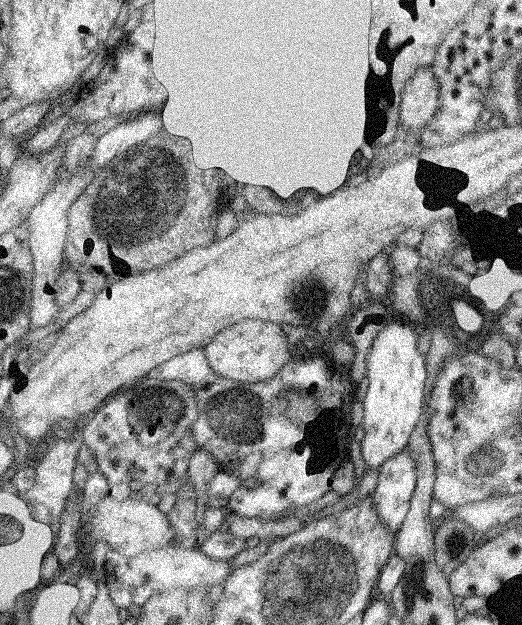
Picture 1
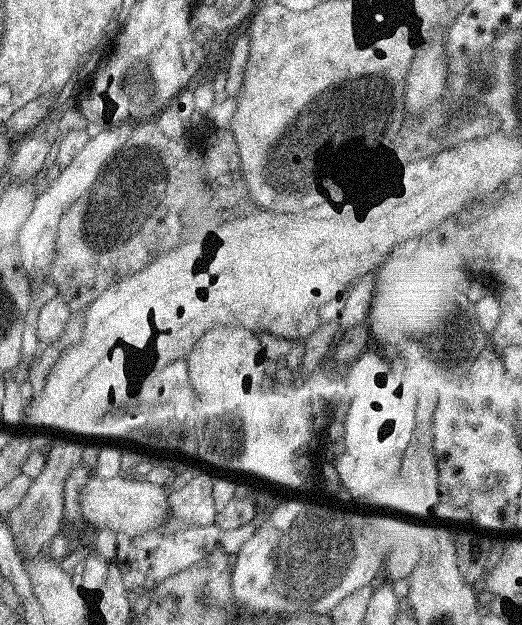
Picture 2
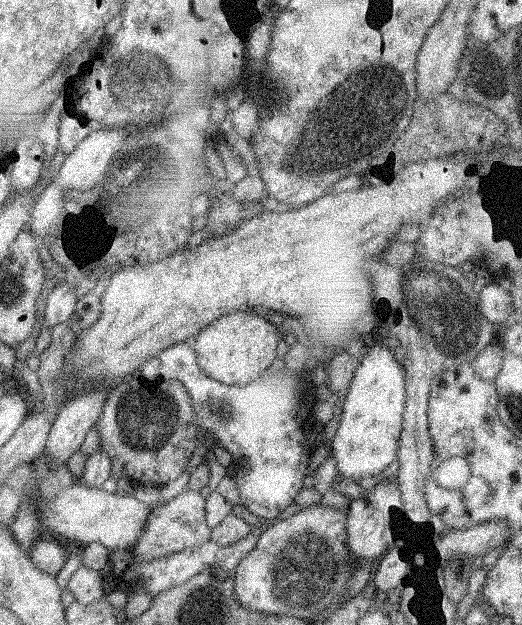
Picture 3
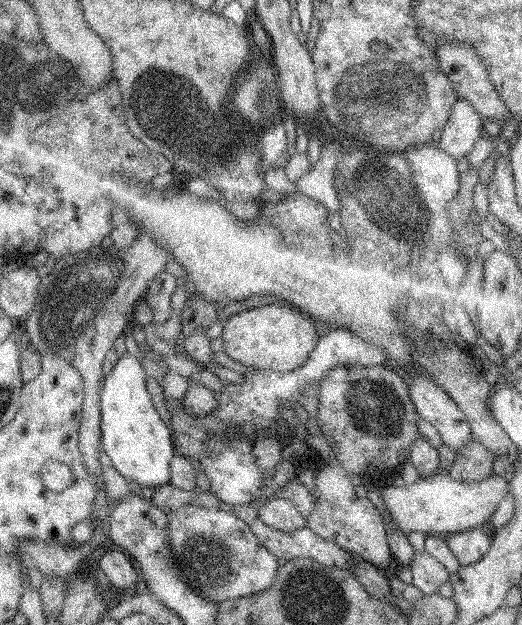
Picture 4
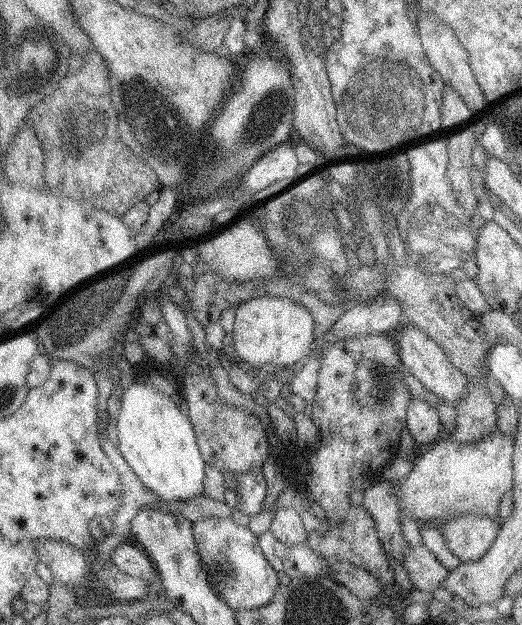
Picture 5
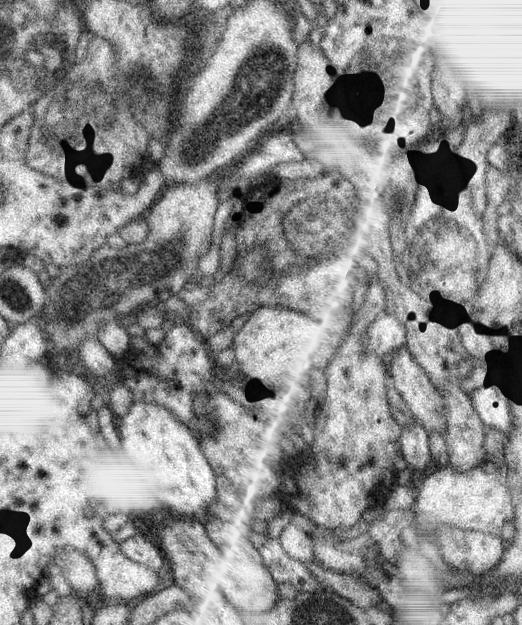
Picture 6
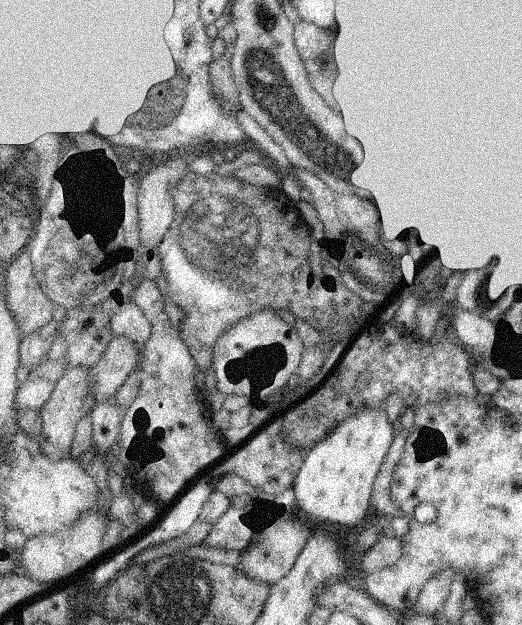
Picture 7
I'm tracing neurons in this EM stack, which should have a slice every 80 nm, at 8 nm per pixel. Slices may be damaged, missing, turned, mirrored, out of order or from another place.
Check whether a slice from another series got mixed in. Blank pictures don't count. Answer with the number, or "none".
none

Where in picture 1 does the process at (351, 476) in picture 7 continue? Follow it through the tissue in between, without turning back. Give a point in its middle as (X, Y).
(397, 374)

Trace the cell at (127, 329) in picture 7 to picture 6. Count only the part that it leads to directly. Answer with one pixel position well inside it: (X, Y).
(384, 336)

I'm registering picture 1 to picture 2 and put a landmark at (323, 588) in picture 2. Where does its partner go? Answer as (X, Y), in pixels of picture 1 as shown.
(321, 619)

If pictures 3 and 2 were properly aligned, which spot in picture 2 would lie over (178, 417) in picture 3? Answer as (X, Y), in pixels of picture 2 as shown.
(183, 438)

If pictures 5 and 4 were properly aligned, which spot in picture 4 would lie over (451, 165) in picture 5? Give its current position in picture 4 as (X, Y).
(461, 193)

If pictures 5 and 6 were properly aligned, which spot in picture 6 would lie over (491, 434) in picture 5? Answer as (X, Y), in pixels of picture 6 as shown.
(482, 471)

